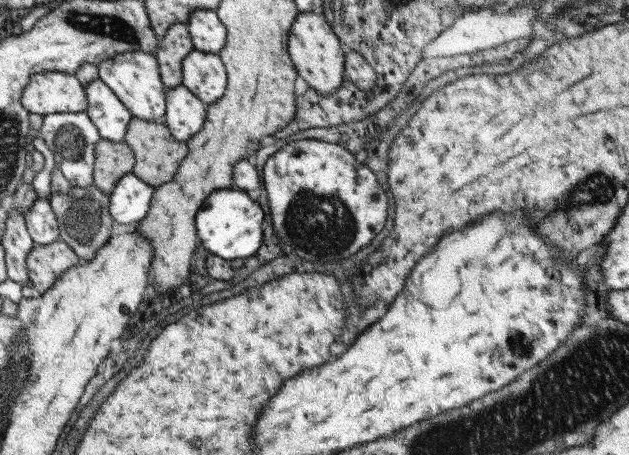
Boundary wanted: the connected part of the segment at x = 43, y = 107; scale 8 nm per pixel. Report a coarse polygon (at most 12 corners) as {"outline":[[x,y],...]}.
{"outline":[[70,73],[30,77],[30,113],[85,112],[84,84]]}

